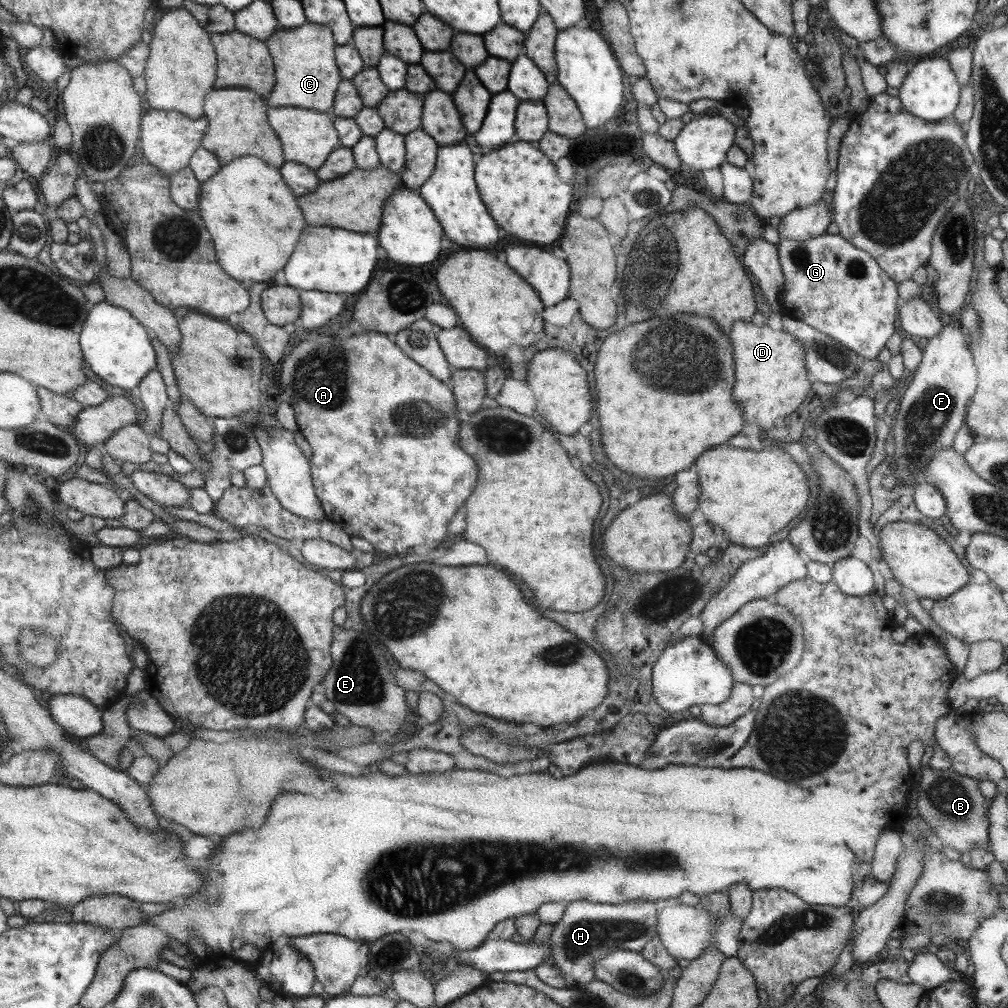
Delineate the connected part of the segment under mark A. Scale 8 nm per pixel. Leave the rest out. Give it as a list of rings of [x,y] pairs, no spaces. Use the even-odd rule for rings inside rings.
[[[365,331],[357,336],[345,333],[343,340],[339,340],[339,338],[335,338],[335,340],[333,338],[304,339],[297,346],[293,346],[293,350],[281,362],[278,384],[281,387],[283,398],[287,396],[285,401],[295,412],[294,418],[298,431],[308,442],[311,453],[313,453],[309,460],[312,463],[312,484],[316,488],[316,496],[324,509],[327,521],[339,526],[349,537],[367,540],[376,550],[375,554],[383,552],[386,556],[401,556],[409,553],[413,546],[423,544],[423,546],[434,549],[441,544],[443,536],[445,536],[445,522],[455,514],[455,510],[465,502],[465,498],[471,494],[471,490],[477,484],[477,468],[475,468],[473,460],[467,454],[463,454],[463,450],[459,448],[457,431],[460,429],[461,418],[457,417],[459,410],[450,384],[433,378],[428,370],[405,356],[397,343],[393,342],[393,336],[379,334],[375,331]]]

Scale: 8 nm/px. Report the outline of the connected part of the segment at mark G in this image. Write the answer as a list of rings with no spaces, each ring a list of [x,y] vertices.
[[[823,233],[816,237],[811,237],[809,240],[783,240],[779,239],[779,243],[776,246],[779,255],[779,262],[781,267],[781,274],[783,275],[783,286],[781,294],[779,295],[779,304],[780,304],[780,315],[782,317],[789,317],[793,319],[800,319],[801,322],[812,326],[815,330],[826,334],[848,348],[852,350],[857,356],[860,356],[863,359],[875,359],[877,352],[883,350],[883,344],[889,340],[889,337],[893,334],[895,326],[895,318],[897,318],[897,283],[893,282],[893,279],[888,277],[888,274],[885,274],[885,271],[880,269],[880,266],[877,266],[876,260],[872,256],[867,255],[863,250],[859,250],[857,247],[853,246],[847,239],[841,238],[839,234],[828,234]]]

